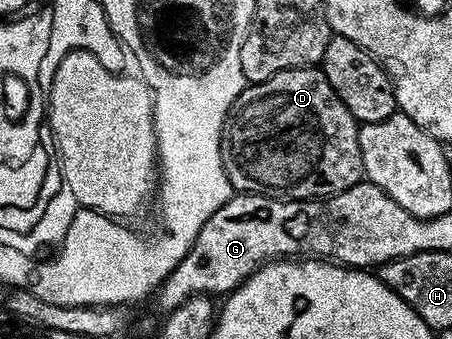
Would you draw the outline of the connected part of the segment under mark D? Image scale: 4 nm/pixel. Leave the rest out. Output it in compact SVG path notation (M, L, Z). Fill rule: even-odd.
M320 67L283 70L267 78L267 82L246 86L230 106L221 127L223 170L237 194L259 192L294 200L334 196L362 183L365 176L358 127L358 120L343 106Z

